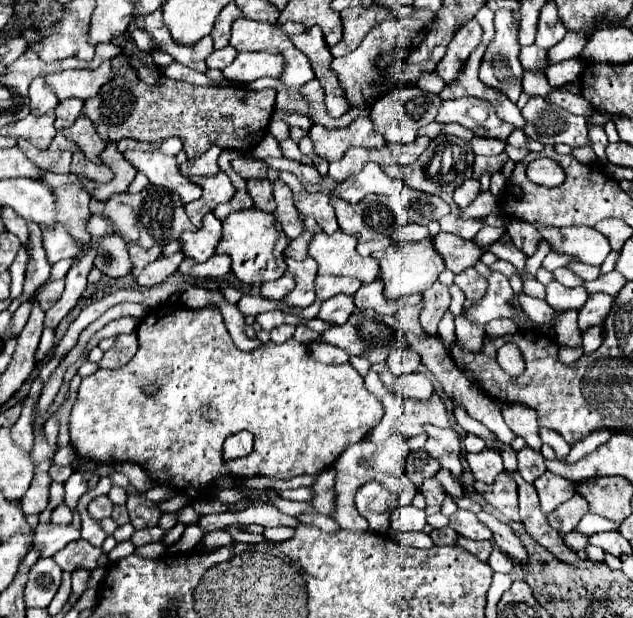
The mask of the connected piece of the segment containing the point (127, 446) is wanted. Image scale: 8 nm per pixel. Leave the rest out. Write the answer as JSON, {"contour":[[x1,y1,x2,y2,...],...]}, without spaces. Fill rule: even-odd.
{"contour":[[166,304,166,306,158,306,154,310,150,310,140,322,136,334,138,334,138,352,136,356,118,370,98,370,96,374,88,376,82,380,72,414,70,414,70,442,76,448,80,458,90,458,96,462,104,462,104,464,112,464,112,460,118,462,134,462,138,466,146,466,146,470,150,470,150,476,162,476,166,484,170,484,172,489,176,489,186,494,193,501,205,500,205,497,212,497,213,481,218,474,230,474,230,476,278,476,278,478,294,478,300,474,310,474,316,476,328,468,330,464,334,464,334,460,346,450,348,444,356,444,358,440,362,440,380,420,382,420,382,404,378,402,378,398,374,398,366,388,364,388,364,380,362,376,350,366,350,364,340,364,340,366,328,366,322,364,318,360,314,360,310,356,308,346,296,342,296,340,288,340,286,344,262,344,258,350,254,352,240,352,224,322,222,322,222,314,216,308,200,308,200,310,186,310,186,308,176,308,178,304],[146,382,158,382,160,390,154,396,144,396,142,394,142,386],[240,430,248,430,254,434,254,452,246,458,236,458,230,462,222,460,222,447,224,440,232,434,240,432]]}

